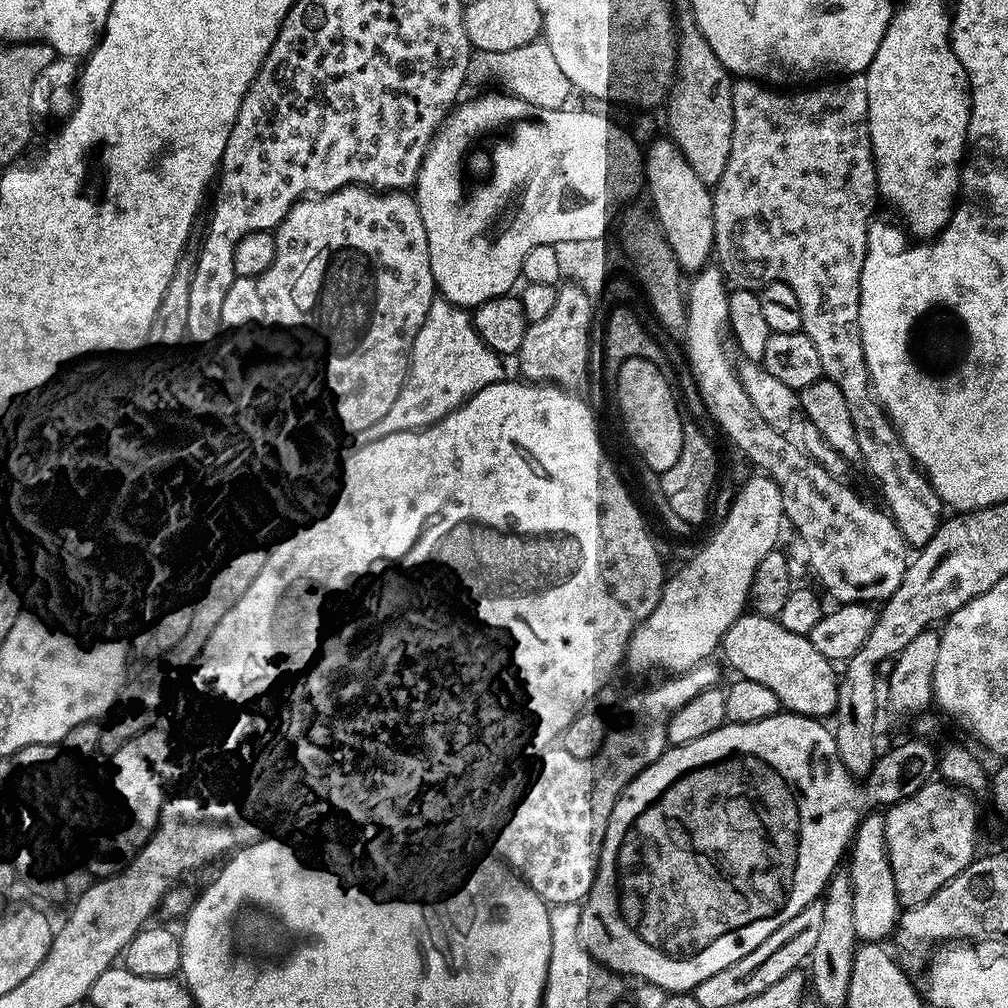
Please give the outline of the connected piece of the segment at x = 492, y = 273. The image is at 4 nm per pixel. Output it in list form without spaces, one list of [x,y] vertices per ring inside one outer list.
[[[500,90],[488,92],[485,96],[476,96],[465,104],[457,103],[440,125],[436,137],[432,139],[414,185],[416,205],[420,207],[422,214],[422,226],[426,226],[430,250],[430,274],[434,274],[437,293],[443,299],[465,310],[474,310],[482,302],[490,302],[490,298],[509,295],[517,287],[516,280],[521,279],[522,258],[526,258],[526,250],[532,249],[533,246],[578,242],[585,238],[605,239],[604,231],[607,230],[616,207],[623,200],[638,195],[644,187],[644,157],[641,145],[631,135],[628,137],[610,117],[603,116],[600,112],[575,112],[572,106],[543,110],[541,106],[531,105],[530,102]]]

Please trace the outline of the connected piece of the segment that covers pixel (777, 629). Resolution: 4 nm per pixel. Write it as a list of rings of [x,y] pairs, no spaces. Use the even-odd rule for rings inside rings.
[[[755,614],[740,616],[734,622],[734,626],[726,630],[722,645],[723,652],[729,666],[736,671],[737,677],[762,682],[762,686],[767,686],[777,696],[781,709],[813,718],[828,718],[835,713],[838,702],[838,672],[837,669],[836,672],[832,669],[835,668],[833,661],[822,658],[814,642],[810,642],[807,636],[794,634],[794,630],[786,630],[786,626],[782,626],[779,619]]]

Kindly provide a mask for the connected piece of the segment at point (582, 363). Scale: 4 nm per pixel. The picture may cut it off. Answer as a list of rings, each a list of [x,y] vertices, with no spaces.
[[[564,282],[557,287],[554,307],[546,318],[529,324],[526,338],[516,353],[515,363],[520,363],[519,375],[533,384],[556,384],[569,390],[579,389],[579,384],[588,376],[588,339],[592,329],[594,300],[578,285]]]

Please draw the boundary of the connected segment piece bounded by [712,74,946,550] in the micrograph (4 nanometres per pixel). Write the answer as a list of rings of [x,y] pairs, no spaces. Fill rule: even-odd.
[[[848,74],[843,78],[833,79],[831,82],[820,82],[817,88],[808,88],[805,92],[780,92],[784,90],[777,90],[772,86],[765,86],[759,80],[751,78],[736,78],[732,82],[732,101],[734,102],[734,126],[732,127],[732,145],[730,146],[730,162],[726,162],[726,170],[722,170],[722,178],[716,185],[712,193],[712,209],[714,210],[714,242],[716,247],[714,249],[714,260],[721,272],[735,287],[750,288],[753,290],[759,289],[761,285],[769,280],[777,280],[786,286],[790,286],[790,290],[794,290],[794,295],[798,298],[798,310],[802,310],[802,331],[806,334],[806,338],[810,338],[810,342],[814,342],[814,350],[818,350],[818,362],[822,362],[822,376],[823,379],[834,382],[834,386],[838,386],[838,390],[842,390],[842,398],[846,398],[846,410],[850,410],[850,422],[854,422],[854,434],[858,438],[858,450],[860,451],[860,460],[863,463],[868,463],[868,468],[872,471],[874,479],[880,483],[880,492],[884,495],[884,500],[887,511],[890,513],[893,522],[898,526],[898,530],[904,536],[904,542],[909,547],[919,550],[924,548],[926,542],[930,542],[930,538],[934,538],[934,534],[940,528],[942,517],[945,515],[946,508],[940,499],[940,495],[934,490],[932,483],[929,482],[928,477],[924,475],[923,471],[918,467],[915,460],[913,460],[910,453],[906,450],[906,446],[902,442],[902,438],[896,433],[896,428],[892,424],[892,420],[884,412],[884,407],[880,405],[877,400],[875,392],[872,391],[872,379],[870,378],[870,370],[866,366],[866,354],[862,350],[862,334],[860,333],[860,323],[858,322],[858,306],[860,305],[860,279],[862,278],[862,262],[866,258],[866,246],[868,245],[868,225],[870,223],[870,215],[868,216],[868,207],[872,204],[872,199],[877,199],[878,193],[876,191],[876,167],[874,166],[874,158],[872,157],[872,147],[870,146],[870,130],[868,129],[868,99],[866,98],[866,78],[863,74]]]

